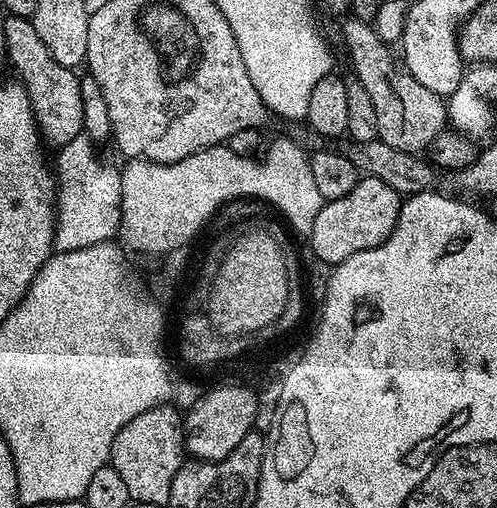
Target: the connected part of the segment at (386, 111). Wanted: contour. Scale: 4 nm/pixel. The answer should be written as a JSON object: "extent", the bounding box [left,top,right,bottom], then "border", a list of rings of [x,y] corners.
{"extent":[343,16,448,154],"border":[[[354,16],[348,18],[343,26],[343,46],[355,73],[352,74],[354,81],[363,85],[365,92],[369,92],[369,100],[373,100],[373,109],[377,112],[378,141],[410,154],[426,151],[433,136],[448,125],[446,101],[440,95],[429,92],[425,84],[417,84],[415,77],[400,68],[397,62],[395,67],[387,51],[390,49],[379,38],[372,23],[362,22]]]}

